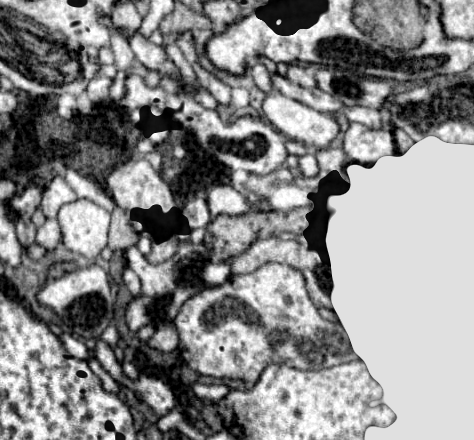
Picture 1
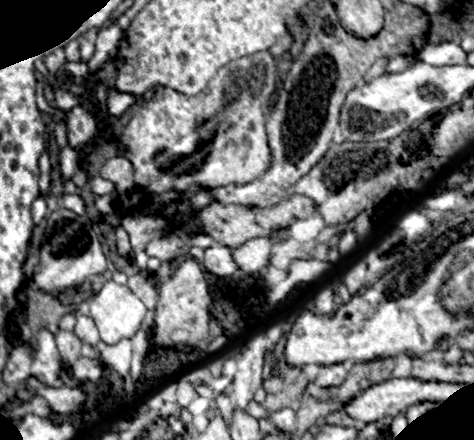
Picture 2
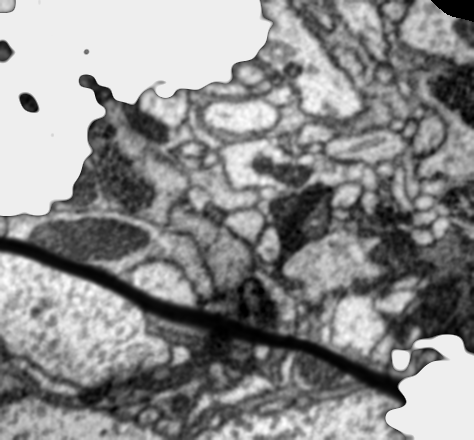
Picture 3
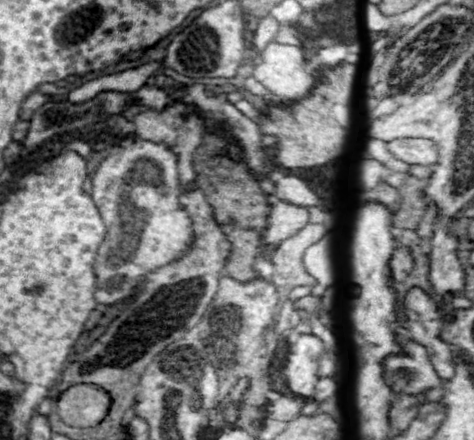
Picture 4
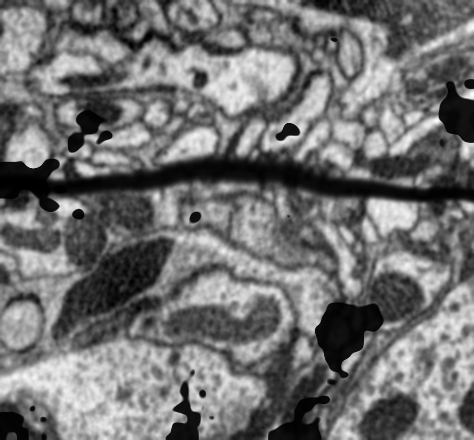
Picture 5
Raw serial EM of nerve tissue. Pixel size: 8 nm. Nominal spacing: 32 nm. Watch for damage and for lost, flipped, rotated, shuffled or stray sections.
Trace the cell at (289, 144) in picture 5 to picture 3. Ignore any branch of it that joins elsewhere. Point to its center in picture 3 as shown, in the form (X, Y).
(381, 144)

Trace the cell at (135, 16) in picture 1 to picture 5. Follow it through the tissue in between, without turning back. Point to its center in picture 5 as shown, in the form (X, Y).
(349, 56)

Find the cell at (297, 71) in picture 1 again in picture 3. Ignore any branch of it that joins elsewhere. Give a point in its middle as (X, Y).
(249, 75)

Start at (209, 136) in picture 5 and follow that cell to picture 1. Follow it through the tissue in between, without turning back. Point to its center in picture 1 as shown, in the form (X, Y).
(297, 123)

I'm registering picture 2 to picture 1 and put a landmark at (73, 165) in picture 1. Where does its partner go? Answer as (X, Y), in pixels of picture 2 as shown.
(144, 371)

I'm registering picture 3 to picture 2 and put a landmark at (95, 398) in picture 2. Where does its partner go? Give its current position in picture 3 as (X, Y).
(439, 317)

